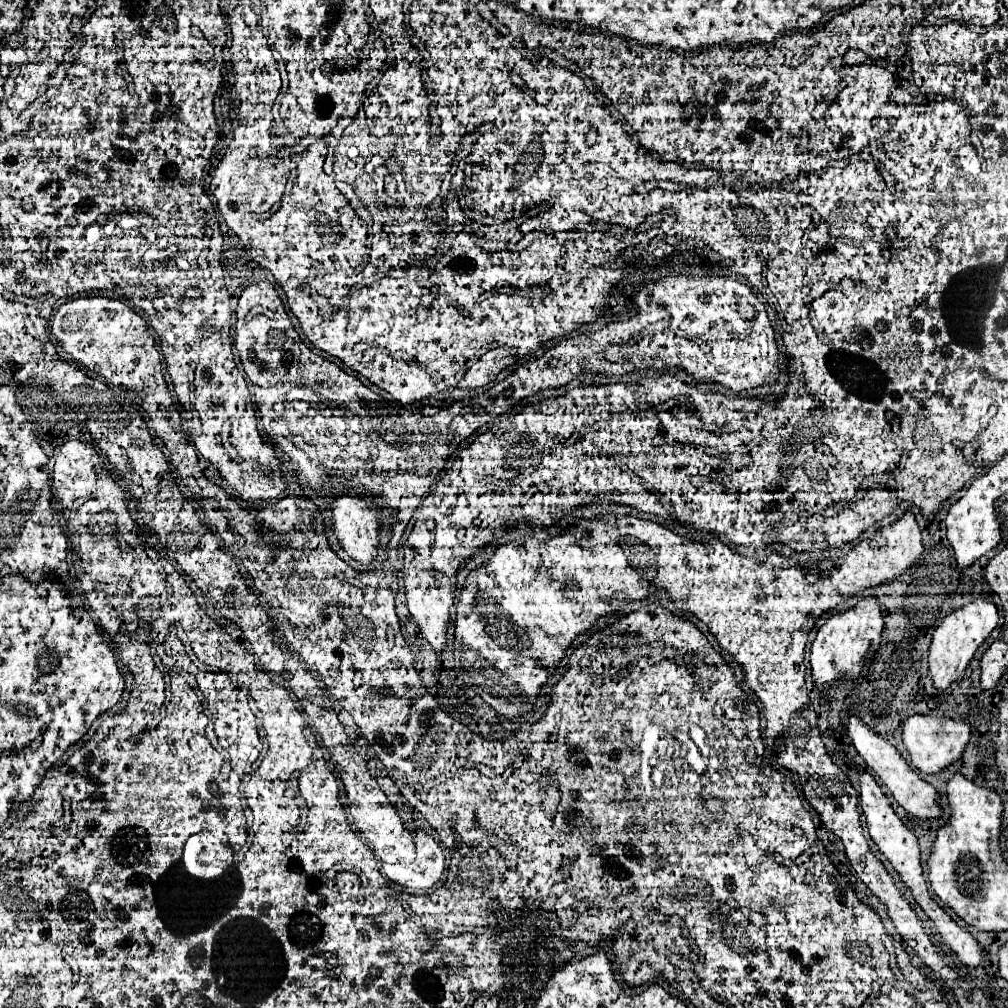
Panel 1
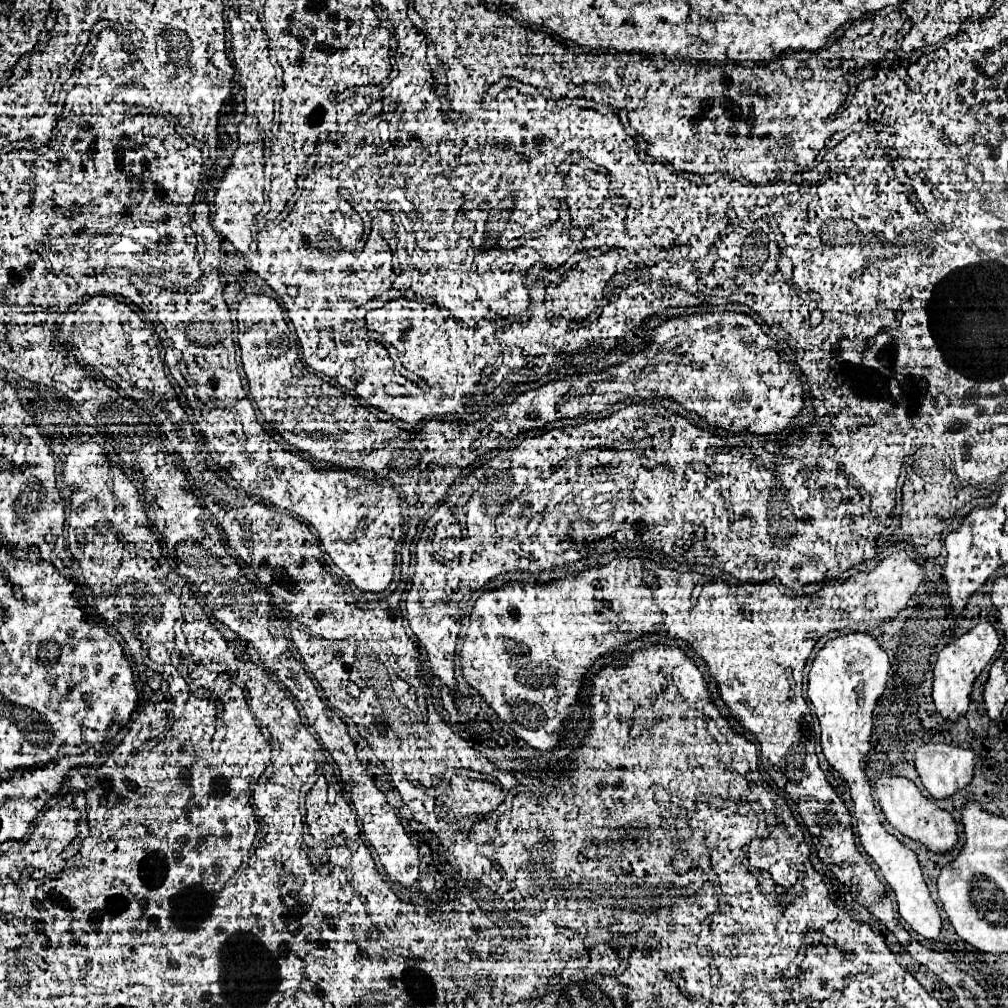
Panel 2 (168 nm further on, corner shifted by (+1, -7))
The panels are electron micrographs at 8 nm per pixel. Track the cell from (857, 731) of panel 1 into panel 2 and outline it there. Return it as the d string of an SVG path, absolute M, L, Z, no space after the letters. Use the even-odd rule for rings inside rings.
M879 775L875 785L877 785L881 811L887 819L887 823L895 831L925 845L927 851L931 851L931 853L949 853L955 847L955 843L959 839L955 819L951 817L951 813L935 807L933 801L925 799L913 781L901 779L901 777L891 777L891 775Z

